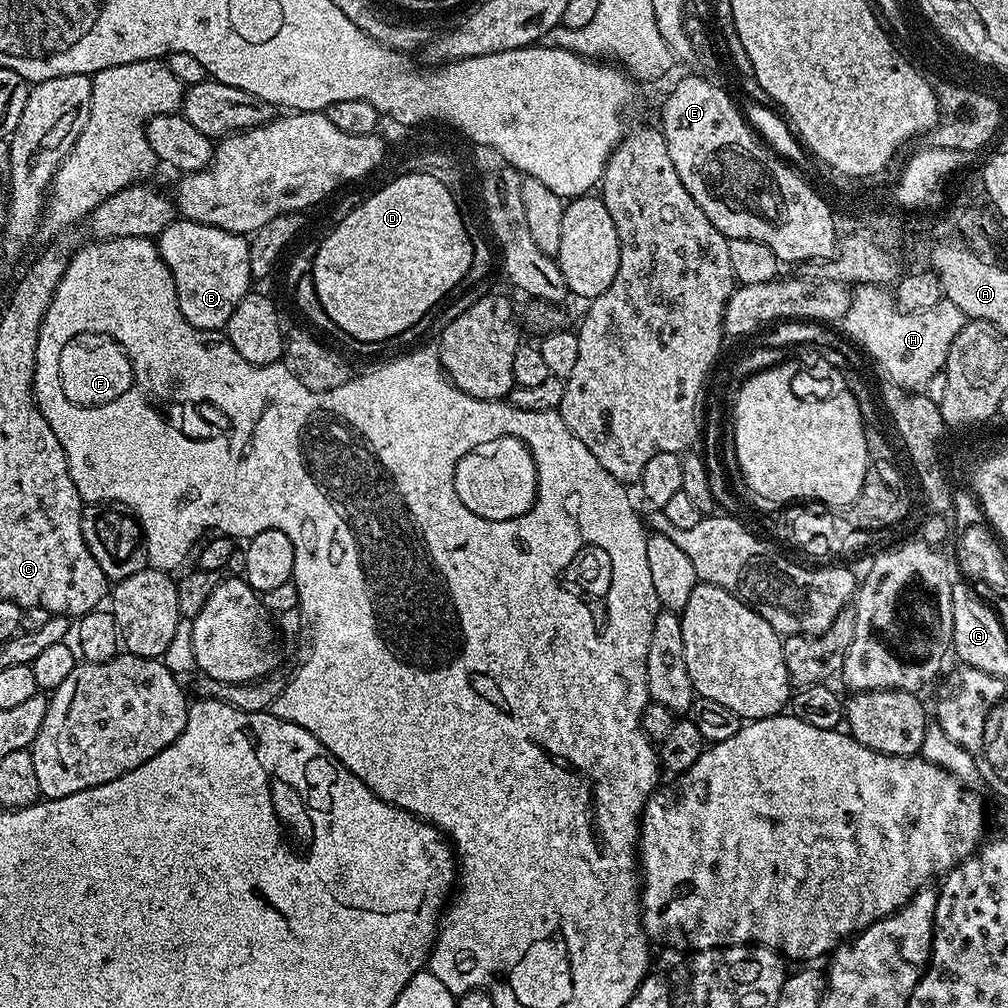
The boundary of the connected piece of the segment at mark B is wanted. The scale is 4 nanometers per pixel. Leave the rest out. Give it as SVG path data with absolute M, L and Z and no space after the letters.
M177 218L173 220L166 230L162 230L158 237L160 259L164 261L164 267L174 278L174 286L178 294L178 306L190 322L190 326L201 328L207 332L214 332L223 329L227 325L230 314L242 302L242 298L250 290L250 282L254 277L250 270L250 240L247 235L230 230L222 230L218 226L206 226L202 222L194 222Z

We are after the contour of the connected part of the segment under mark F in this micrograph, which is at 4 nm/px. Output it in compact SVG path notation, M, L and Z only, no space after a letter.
M97 326L71 329L66 337L67 341L56 359L57 384L60 384L65 403L77 411L92 411L92 408L116 404L120 396L124 396L122 392L136 394L141 383L139 373L128 368L120 350L104 340L104 332L97 330Z

